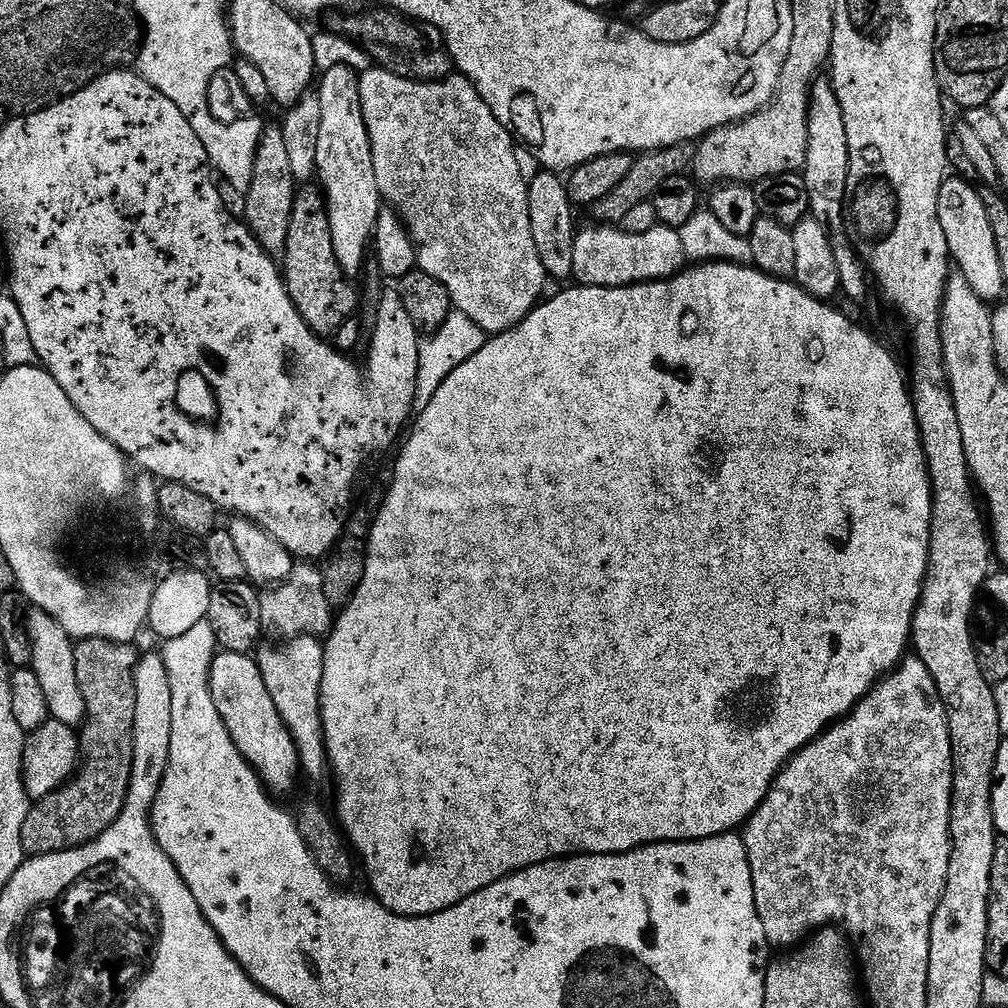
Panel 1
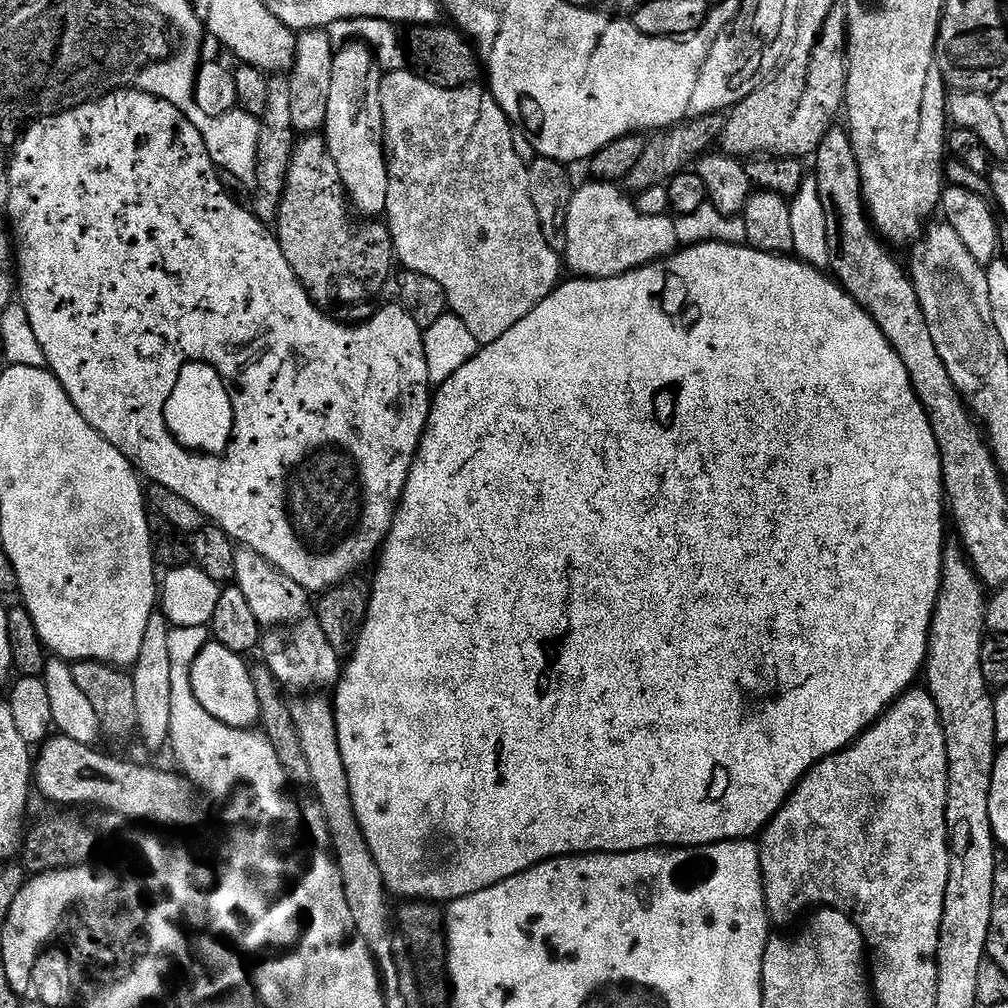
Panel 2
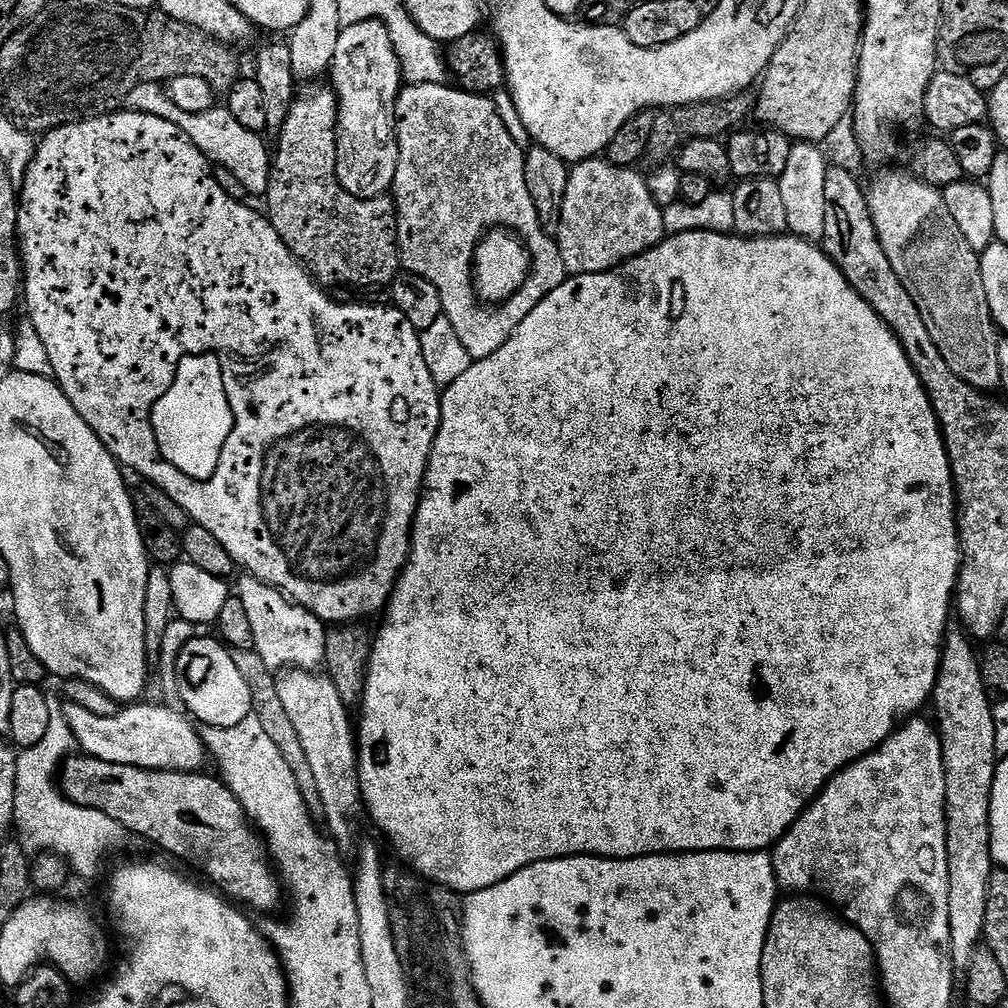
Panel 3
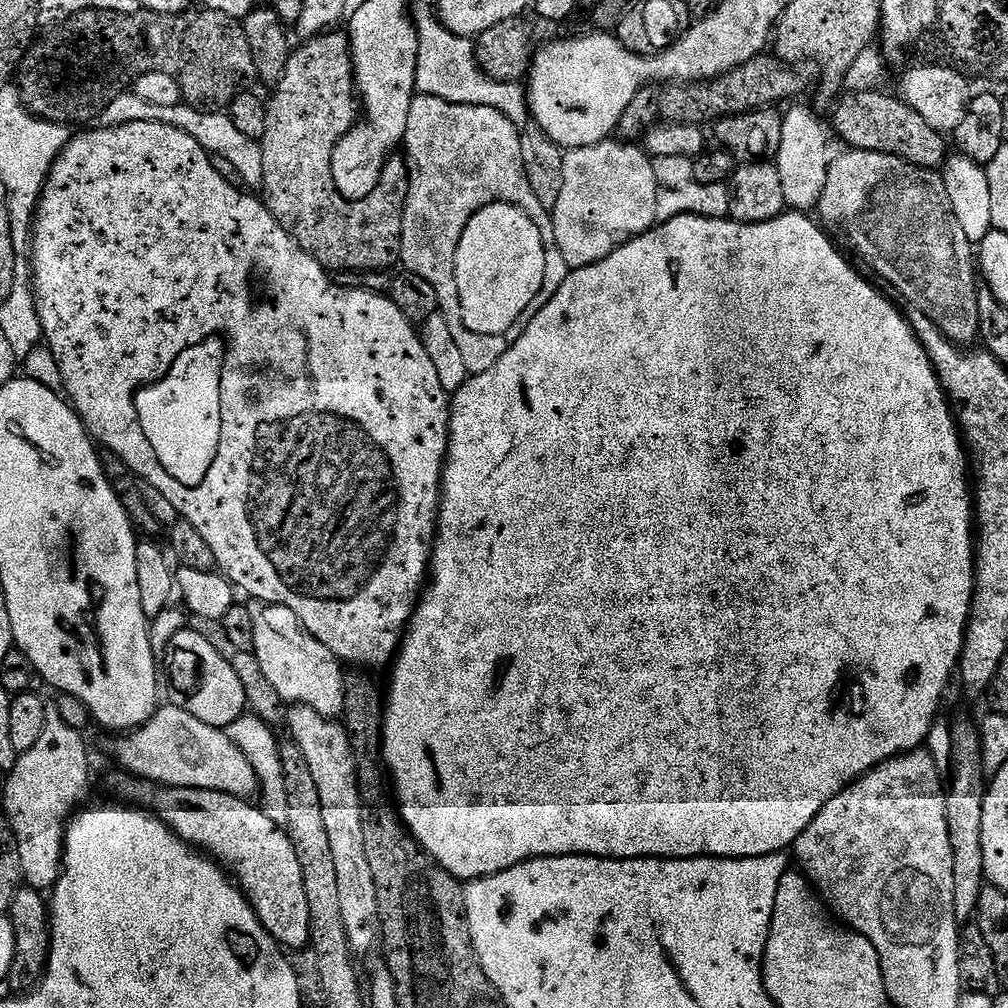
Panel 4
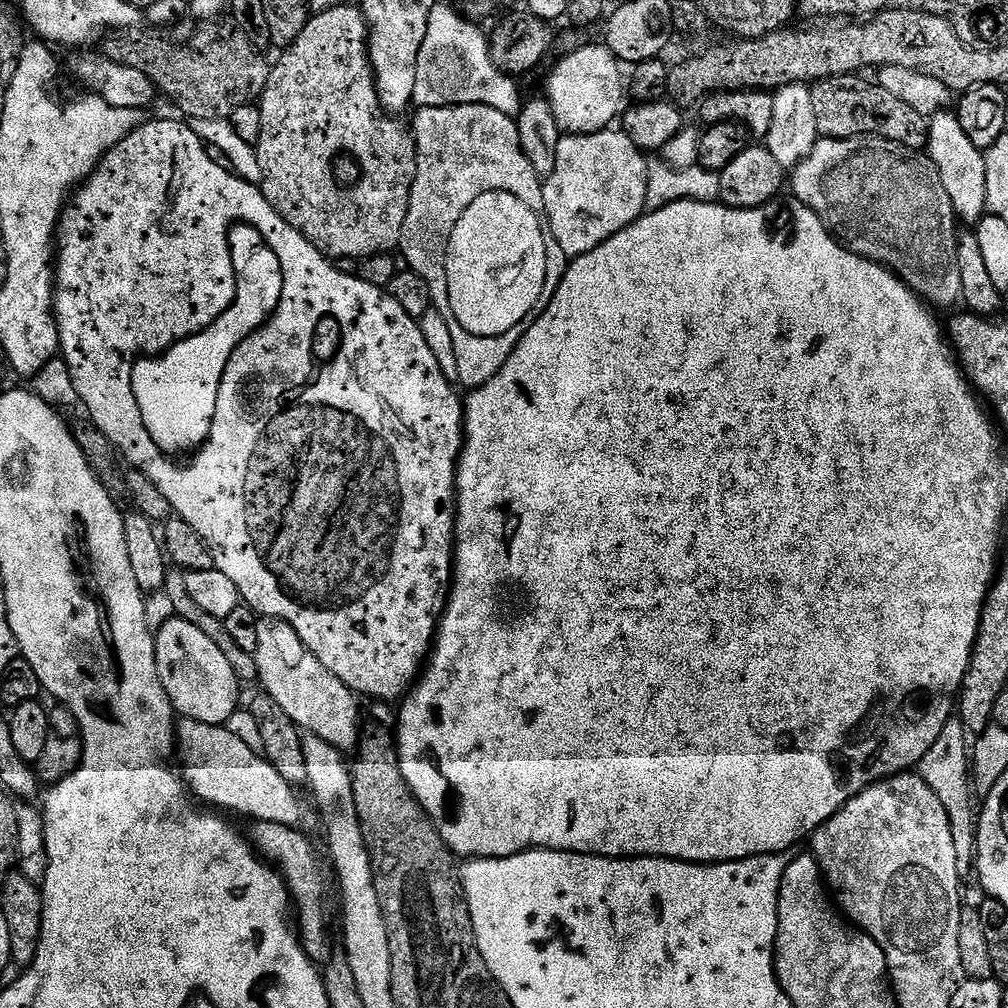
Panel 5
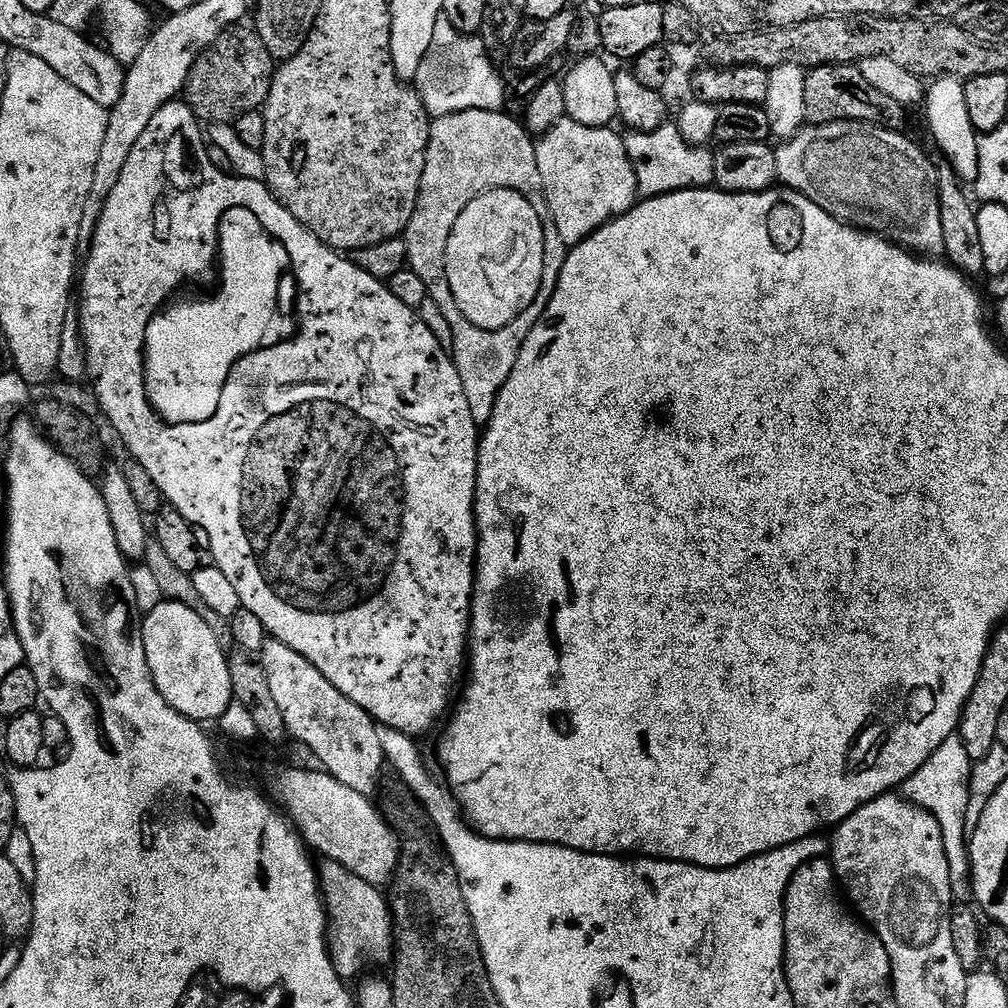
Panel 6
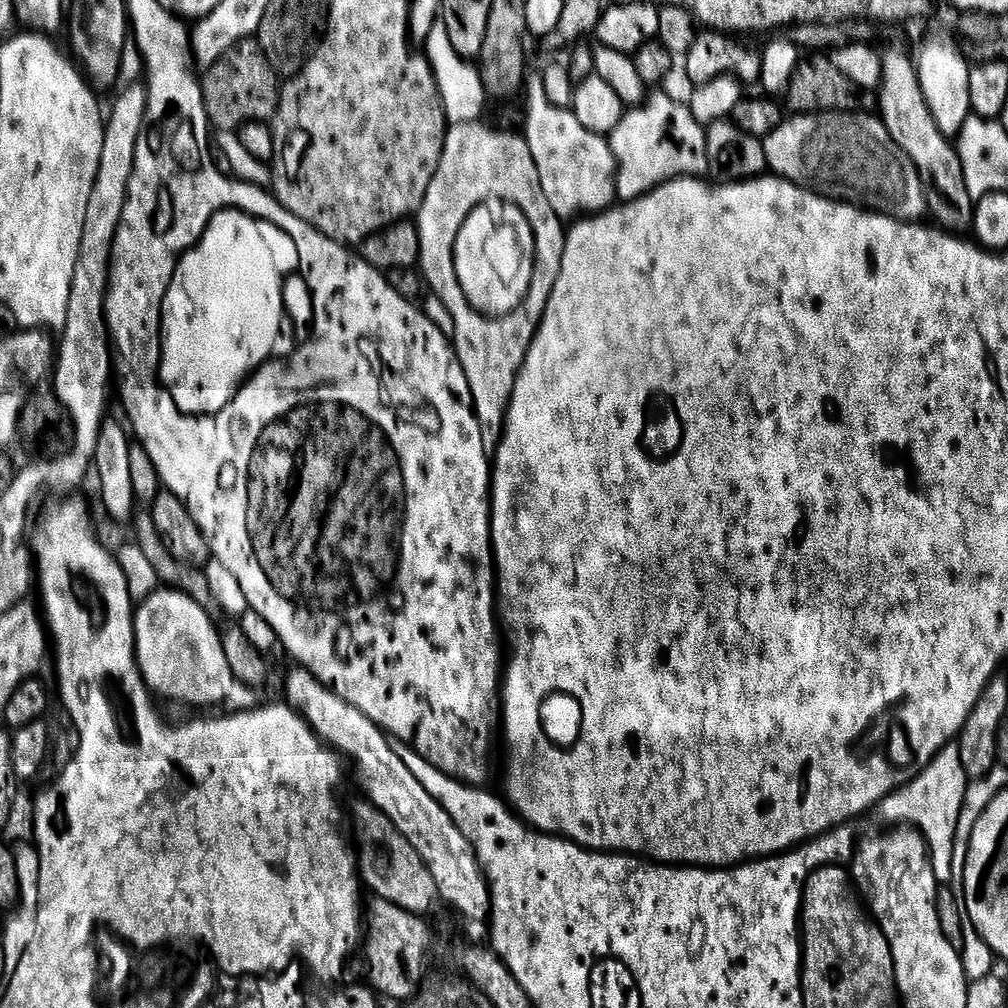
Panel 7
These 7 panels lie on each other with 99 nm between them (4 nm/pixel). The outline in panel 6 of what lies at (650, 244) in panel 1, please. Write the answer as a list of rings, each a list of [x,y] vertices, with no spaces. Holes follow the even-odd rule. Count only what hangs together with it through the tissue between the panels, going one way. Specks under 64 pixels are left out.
[[[565,118],[536,140],[538,174],[542,178],[544,200],[548,203],[547,215],[552,216],[555,235],[560,236],[562,242],[569,246],[581,244],[603,224],[624,216],[638,203],[636,175],[624,145],[624,136],[612,131],[611,127],[591,128]]]

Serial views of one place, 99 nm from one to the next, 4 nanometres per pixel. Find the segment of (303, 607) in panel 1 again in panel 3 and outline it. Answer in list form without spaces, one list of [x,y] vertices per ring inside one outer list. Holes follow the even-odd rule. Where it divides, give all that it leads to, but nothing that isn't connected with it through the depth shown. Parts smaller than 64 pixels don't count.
[[[316,670],[285,671],[278,679],[278,694],[302,742],[302,750],[306,750],[310,770],[314,770],[314,782],[318,782],[320,801],[324,806],[323,819],[328,820],[327,831],[341,849],[347,850],[357,839],[352,815],[362,808],[360,775],[356,769],[358,736],[354,731],[353,717],[352,720],[348,717],[350,708],[343,704],[331,677],[320,674]]]

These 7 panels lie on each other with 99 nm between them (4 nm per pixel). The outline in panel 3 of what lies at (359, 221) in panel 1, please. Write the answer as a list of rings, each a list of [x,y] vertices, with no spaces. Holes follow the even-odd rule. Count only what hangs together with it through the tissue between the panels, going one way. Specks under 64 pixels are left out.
[[[363,20],[341,29],[331,64],[331,76],[330,87],[336,91],[336,101],[340,103],[336,123],[336,177],[343,188],[359,200],[373,200],[391,189],[398,170],[396,100],[400,96],[402,79],[398,54],[383,21]]]

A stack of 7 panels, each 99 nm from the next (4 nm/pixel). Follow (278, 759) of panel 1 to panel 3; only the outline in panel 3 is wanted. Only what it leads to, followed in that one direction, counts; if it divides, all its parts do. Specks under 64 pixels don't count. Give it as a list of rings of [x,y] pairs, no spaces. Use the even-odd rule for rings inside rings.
[[[216,638],[191,640],[182,650],[182,654],[178,654],[175,695],[180,696],[187,715],[193,721],[209,728],[238,726],[238,722],[252,716],[250,690],[246,681],[242,679],[238,666],[234,666],[231,651]]]

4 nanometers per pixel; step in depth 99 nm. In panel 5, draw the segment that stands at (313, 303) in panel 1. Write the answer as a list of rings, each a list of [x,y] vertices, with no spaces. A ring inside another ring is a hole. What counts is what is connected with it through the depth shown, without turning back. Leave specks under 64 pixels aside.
[[[345,2],[334,9],[317,11],[309,15],[306,26],[302,34],[289,44],[287,48],[279,53],[280,61],[271,65],[272,73],[268,79],[268,85],[263,96],[258,101],[258,107],[262,114],[262,138],[258,138],[255,144],[258,166],[262,166],[262,191],[264,197],[298,230],[306,237],[313,246],[318,249],[323,256],[331,258],[333,261],[341,260],[361,260],[367,256],[386,256],[395,253],[400,246],[402,230],[406,226],[406,214],[410,206],[410,194],[414,186],[416,177],[416,138],[412,134],[412,129],[403,119],[384,111],[380,104],[380,94],[376,89],[376,73],[372,70],[372,57],[369,55],[370,29],[368,19],[364,16],[359,7],[351,8],[351,3]],[[339,152],[348,152],[344,154],[356,154],[352,152],[372,152],[372,168],[365,167],[362,175],[353,183],[353,188],[340,188],[341,181],[338,179],[337,169],[332,169],[332,163],[336,160]]]

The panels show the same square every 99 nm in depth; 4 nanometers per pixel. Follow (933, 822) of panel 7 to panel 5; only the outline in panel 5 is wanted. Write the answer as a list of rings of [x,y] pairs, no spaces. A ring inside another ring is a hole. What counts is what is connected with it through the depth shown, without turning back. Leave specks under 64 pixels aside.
[[[953,718],[946,722],[942,734],[934,741],[934,746],[926,750],[926,754],[918,765],[918,775],[938,794],[942,800],[942,806],[946,806],[950,826],[954,834],[954,850],[958,858],[958,870],[961,874],[973,871],[974,857],[976,854],[976,826],[977,813],[972,812],[972,800],[974,801],[974,788],[970,783],[970,740],[966,735],[964,724],[959,718]]]

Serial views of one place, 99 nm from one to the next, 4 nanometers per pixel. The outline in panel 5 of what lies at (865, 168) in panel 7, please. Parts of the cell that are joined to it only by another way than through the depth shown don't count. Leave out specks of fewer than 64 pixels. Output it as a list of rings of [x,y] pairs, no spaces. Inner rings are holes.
[[[859,136],[858,138],[846,138],[845,140],[822,138],[817,141],[812,155],[804,157],[799,164],[795,165],[793,172],[796,173],[793,176],[791,173],[790,176],[790,192],[792,188],[793,194],[796,195],[795,199],[803,204],[805,208],[811,208],[818,219],[827,226],[829,232],[846,245],[848,251],[855,252],[858,256],[864,256],[867,260],[873,260],[875,264],[883,264],[891,268],[892,273],[911,292],[916,293],[921,301],[927,302],[933,309],[952,308],[955,304],[959,305],[963,301],[962,273],[958,270],[958,238],[960,237],[958,227],[956,228],[958,217],[954,210],[954,202],[950,202],[950,194],[946,194],[946,190],[940,181],[938,166],[927,151],[911,148],[910,146],[898,146],[898,142],[890,142],[886,138],[878,138],[877,136]]]

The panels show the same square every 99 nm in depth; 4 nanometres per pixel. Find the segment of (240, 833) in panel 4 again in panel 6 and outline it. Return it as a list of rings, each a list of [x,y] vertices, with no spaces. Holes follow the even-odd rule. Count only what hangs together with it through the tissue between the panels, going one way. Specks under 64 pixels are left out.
[[[321,859],[318,875],[320,894],[328,913],[328,953],[341,980],[352,982],[367,964],[384,964],[387,960],[389,963],[394,956],[394,925],[389,897],[333,860]]]

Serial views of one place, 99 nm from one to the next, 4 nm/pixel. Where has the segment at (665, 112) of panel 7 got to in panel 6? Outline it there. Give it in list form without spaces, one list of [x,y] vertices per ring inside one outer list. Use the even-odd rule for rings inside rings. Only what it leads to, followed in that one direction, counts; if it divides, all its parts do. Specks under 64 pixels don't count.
[[[666,122],[653,132],[629,131],[624,145],[636,175],[636,191],[641,197],[665,196],[687,188],[707,188],[716,183],[716,157],[707,147],[696,148],[682,138],[675,123]]]

